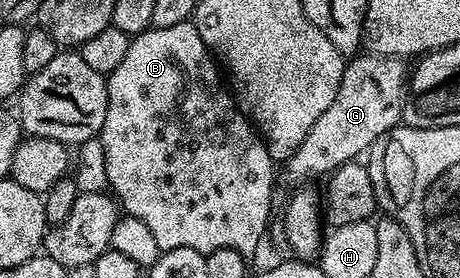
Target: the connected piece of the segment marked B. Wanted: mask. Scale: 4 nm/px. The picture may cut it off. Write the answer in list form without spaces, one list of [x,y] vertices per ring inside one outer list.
[[[189,21],[172,24],[172,28],[151,28],[142,34],[133,35],[128,52],[124,55],[123,62],[120,63],[120,68],[116,68],[116,72],[112,72],[106,78],[108,112],[104,116],[100,139],[104,148],[107,184],[119,207],[127,215],[144,222],[162,252],[174,248],[192,248],[208,255],[216,252],[216,248],[232,248],[236,252],[250,256],[256,252],[260,238],[267,235],[266,225],[270,222],[270,201],[274,198],[276,163],[270,157],[261,134],[252,125],[250,119],[238,109],[235,95],[231,93],[228,86],[228,91],[226,91],[221,77],[223,78],[223,75],[220,73],[219,63],[204,44],[204,40],[200,40],[200,32],[196,32],[193,21]]]

